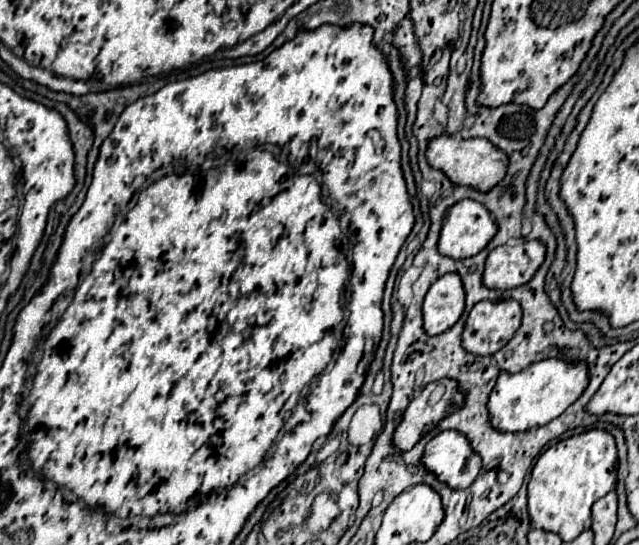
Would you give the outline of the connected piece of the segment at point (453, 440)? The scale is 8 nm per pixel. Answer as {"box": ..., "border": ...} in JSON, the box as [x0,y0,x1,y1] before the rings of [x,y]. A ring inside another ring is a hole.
{"box":[423,431,481,489],"border":[[[441,431],[423,453],[425,467],[451,489],[467,489],[481,471],[481,457],[459,431]]]}

